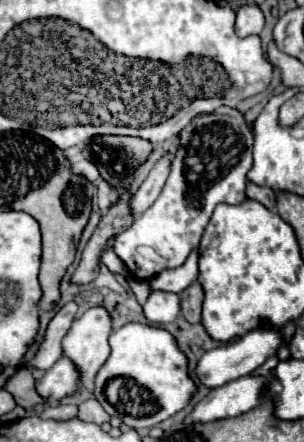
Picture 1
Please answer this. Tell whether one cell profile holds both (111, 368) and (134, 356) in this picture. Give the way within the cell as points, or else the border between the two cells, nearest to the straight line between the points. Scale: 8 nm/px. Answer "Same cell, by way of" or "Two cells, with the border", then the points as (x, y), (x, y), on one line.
Same cell, by way of (122, 362)

